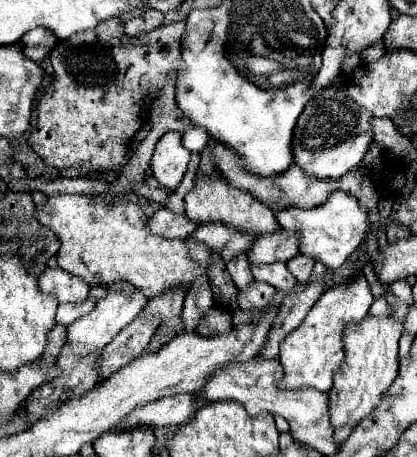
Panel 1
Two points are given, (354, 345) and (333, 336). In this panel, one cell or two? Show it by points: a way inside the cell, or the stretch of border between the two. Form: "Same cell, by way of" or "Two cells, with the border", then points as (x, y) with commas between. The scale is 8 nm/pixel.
Two cells, with the border (327, 393), (332, 388), (334, 375), (341, 369), (345, 359), (343, 336), (346, 329), (349, 326), (360, 324), (361, 320), (364, 320), (368, 315)

